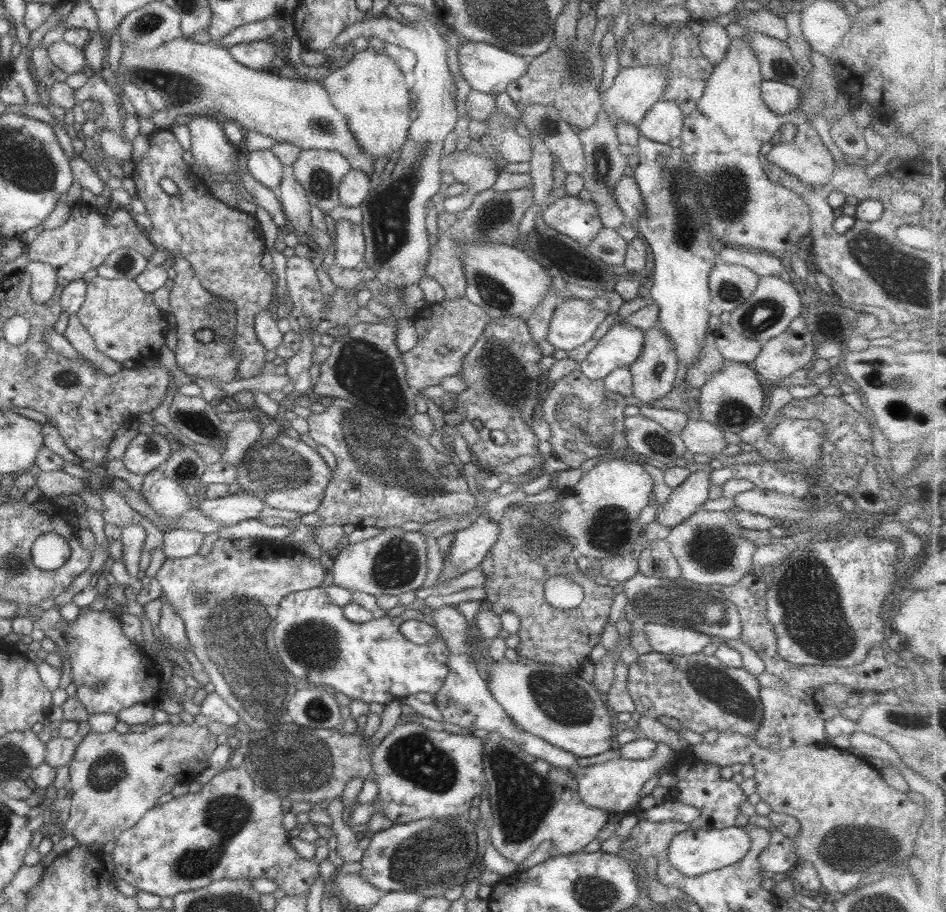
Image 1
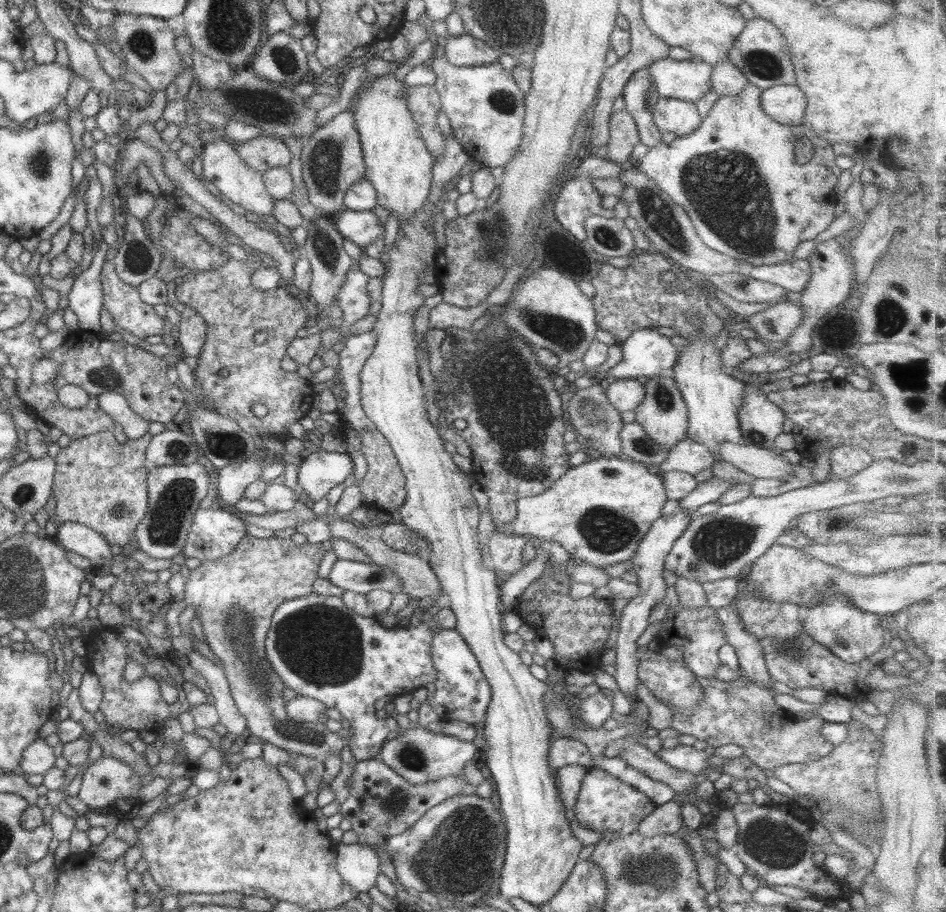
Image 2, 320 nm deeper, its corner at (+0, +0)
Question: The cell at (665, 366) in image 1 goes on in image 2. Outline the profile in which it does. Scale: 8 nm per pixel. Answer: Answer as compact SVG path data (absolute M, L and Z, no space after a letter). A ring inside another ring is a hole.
M657 374L642 379L643 401L635 407L635 422L646 432L647 438L664 448L671 448L686 436L688 427L686 407L672 377Z

